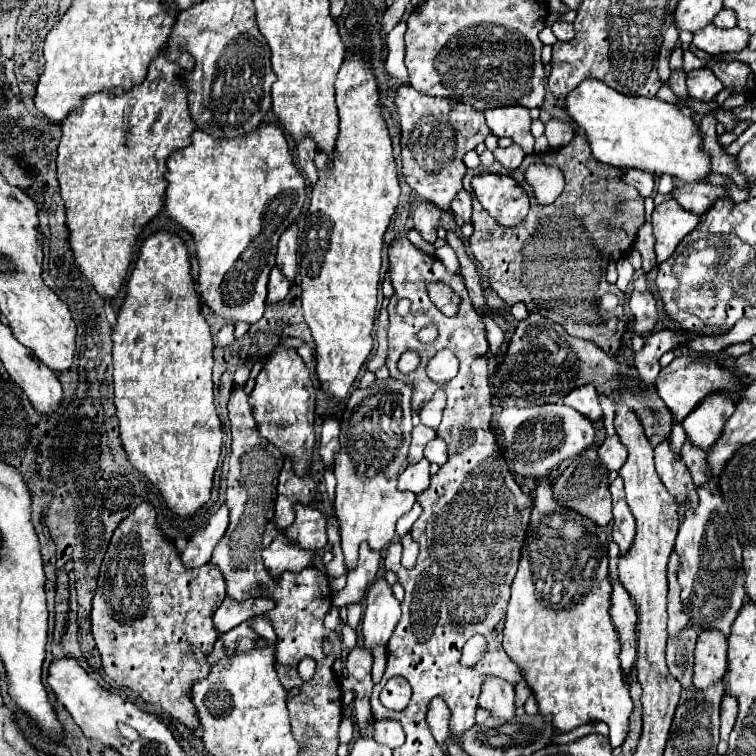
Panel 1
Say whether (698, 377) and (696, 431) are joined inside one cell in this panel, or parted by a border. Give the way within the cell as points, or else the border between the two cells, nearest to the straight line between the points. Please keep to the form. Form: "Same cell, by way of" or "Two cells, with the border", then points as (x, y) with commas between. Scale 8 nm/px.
Two cells, with the border (682, 422), (713, 391), (728, 391), (735, 402)

